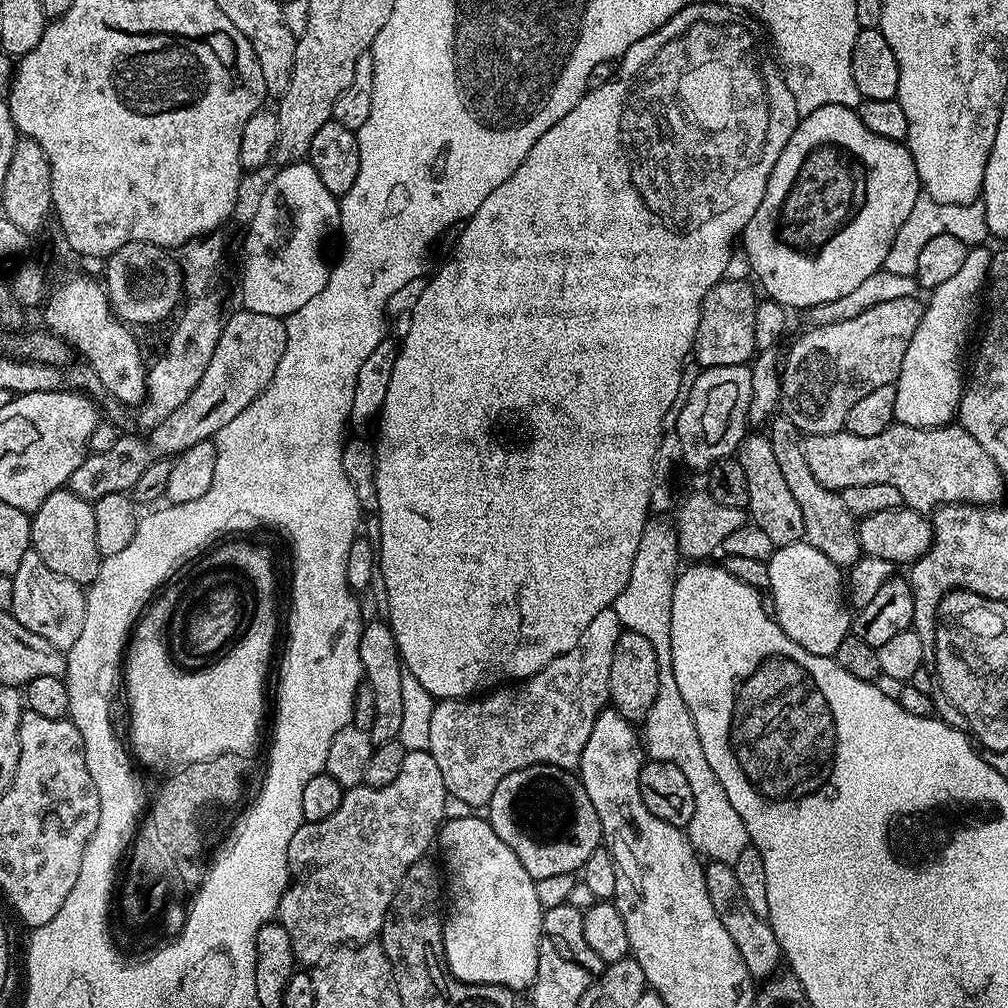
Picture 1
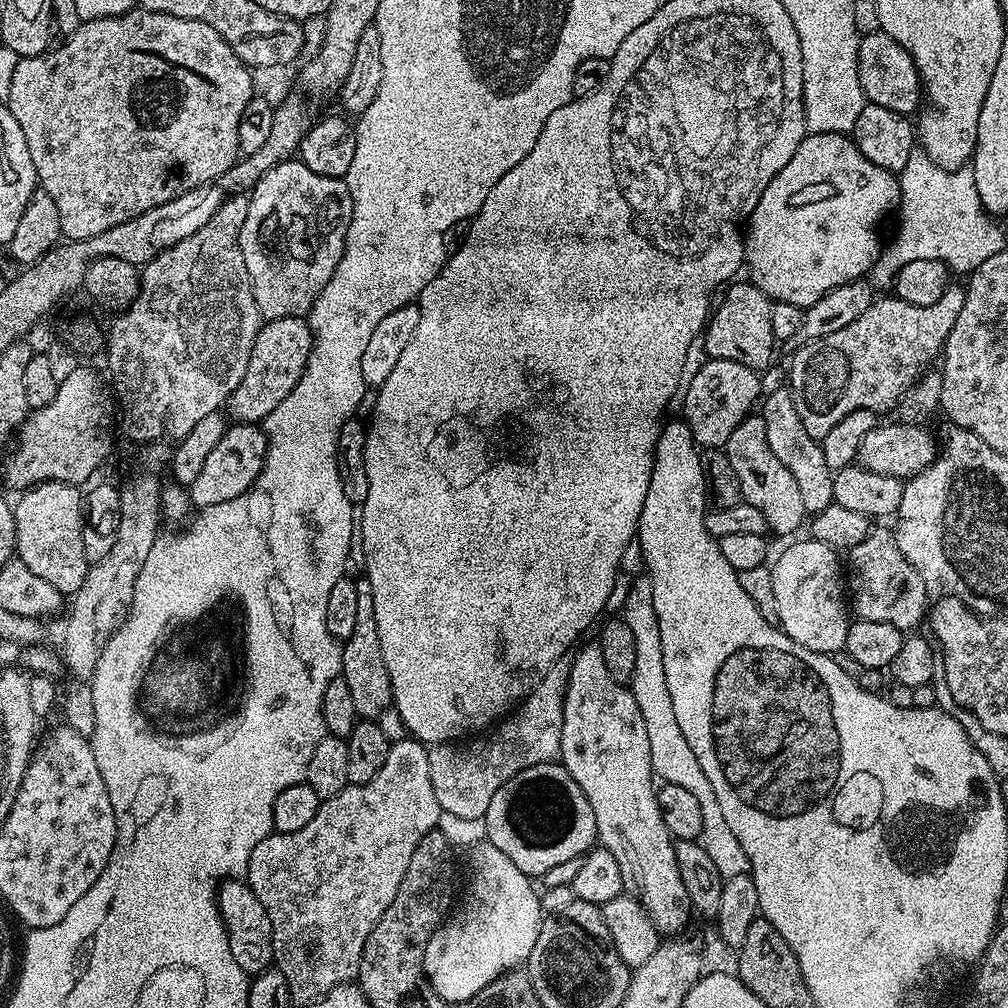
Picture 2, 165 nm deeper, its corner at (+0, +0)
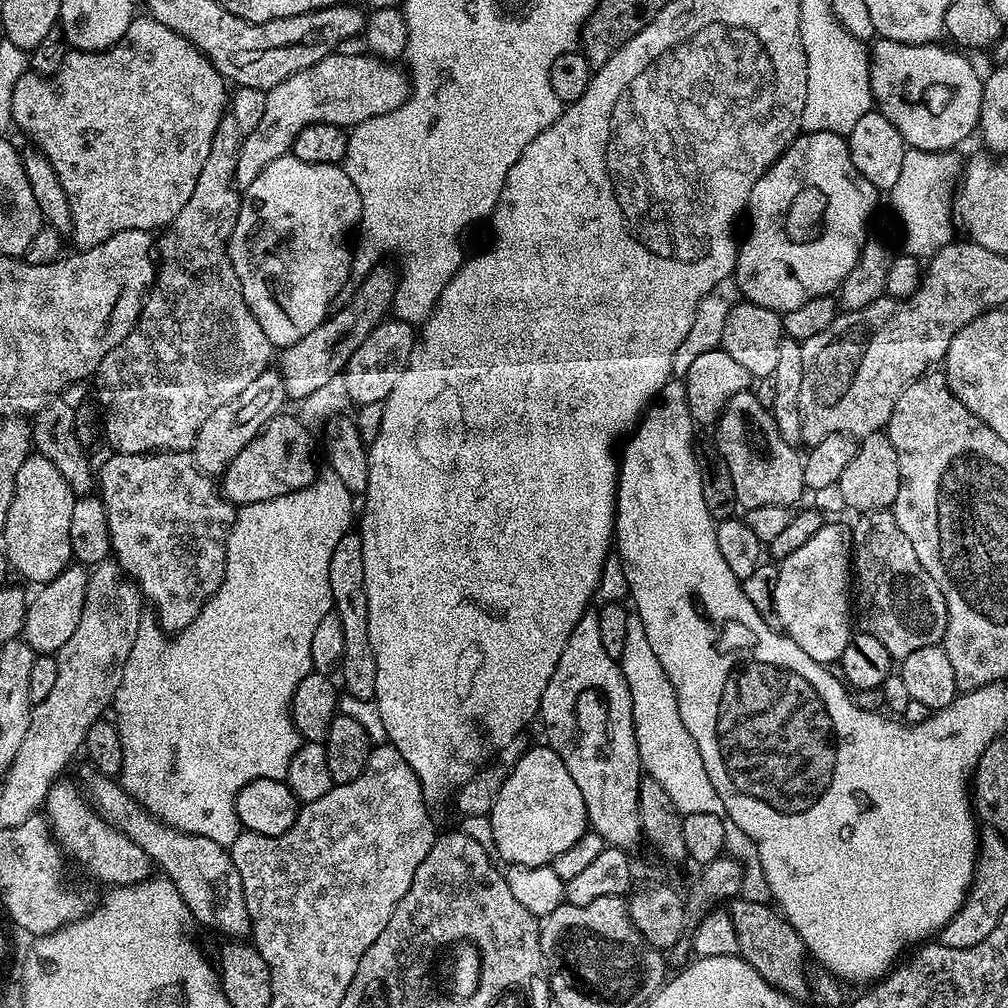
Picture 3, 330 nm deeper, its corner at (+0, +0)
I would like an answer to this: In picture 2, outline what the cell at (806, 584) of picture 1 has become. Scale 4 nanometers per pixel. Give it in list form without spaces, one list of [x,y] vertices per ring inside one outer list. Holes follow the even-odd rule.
[[[805,538],[792,544],[771,565],[774,594],[778,601],[779,627],[806,650],[835,654],[844,648],[850,623],[846,580],[837,549]]]

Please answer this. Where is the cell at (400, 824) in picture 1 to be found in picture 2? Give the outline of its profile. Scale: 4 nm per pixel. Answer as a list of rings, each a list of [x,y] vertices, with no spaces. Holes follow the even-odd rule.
[[[411,738],[397,739],[389,747],[386,754],[386,762],[382,762],[382,770],[370,778],[370,782],[365,784],[348,784],[340,793],[325,799],[321,803],[318,814],[302,826],[302,830],[293,832],[273,831],[271,836],[262,838],[258,846],[250,854],[250,862],[246,873],[246,882],[258,894],[258,902],[262,902],[266,914],[270,914],[270,926],[274,926],[274,938],[272,939],[272,963],[282,974],[286,974],[286,986],[290,986],[293,1005],[311,1006],[315,1000],[321,1000],[326,993],[334,990],[336,984],[346,984],[355,981],[360,974],[360,959],[362,950],[366,946],[366,938],[370,938],[370,930],[386,914],[386,906],[394,902],[394,894],[398,894],[398,886],[402,886],[402,878],[406,875],[406,866],[410,866],[410,858],[414,855],[414,850],[418,847],[418,842],[427,832],[433,831],[440,823],[440,807],[438,798],[434,795],[434,782],[430,782],[430,758],[428,748],[421,744],[419,740]]]

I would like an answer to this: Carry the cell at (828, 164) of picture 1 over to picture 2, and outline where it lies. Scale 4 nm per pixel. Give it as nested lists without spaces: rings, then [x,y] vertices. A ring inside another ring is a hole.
[[[843,132],[805,135],[798,150],[794,150],[794,158],[770,178],[770,186],[762,190],[758,206],[754,206],[746,221],[744,255],[746,272],[752,275],[749,276],[751,283],[756,284],[771,301],[780,300],[805,309],[818,302],[822,294],[867,277],[882,249],[882,239],[876,233],[876,227],[880,219],[899,203],[897,177],[882,170],[882,166],[874,166],[874,162],[858,150],[851,135]]]

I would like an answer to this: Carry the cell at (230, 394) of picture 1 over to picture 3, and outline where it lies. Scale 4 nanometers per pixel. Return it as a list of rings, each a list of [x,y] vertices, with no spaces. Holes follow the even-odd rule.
[[[380,262],[367,273],[368,276],[360,284],[360,289],[352,296],[352,301],[341,312],[333,311],[327,320],[323,320],[306,338],[298,338],[289,348],[283,349],[278,356],[278,371],[284,389],[289,397],[302,402],[314,390],[326,386],[335,376],[341,375],[350,362],[354,350],[366,342],[366,338],[389,315],[392,300],[396,296],[398,272],[388,262]]]

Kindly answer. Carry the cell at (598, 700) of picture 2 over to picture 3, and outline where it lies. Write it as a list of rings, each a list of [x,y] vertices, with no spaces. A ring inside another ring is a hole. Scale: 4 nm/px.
[[[595,611],[584,612],[574,626],[566,642],[566,650],[562,650],[562,658],[558,658],[558,666],[554,666],[554,674],[550,674],[546,690],[542,690],[538,720],[539,723],[544,723],[547,747],[552,748],[554,754],[558,754],[558,758],[562,758],[566,770],[570,770],[570,778],[574,778],[582,794],[582,802],[586,802],[591,831],[597,832],[604,839],[605,845],[613,848],[632,850],[636,843],[641,843],[638,786],[642,779],[642,769],[638,742],[634,734],[630,686],[626,686],[626,678],[618,661],[610,658],[610,654],[606,654],[606,649],[602,647]]]

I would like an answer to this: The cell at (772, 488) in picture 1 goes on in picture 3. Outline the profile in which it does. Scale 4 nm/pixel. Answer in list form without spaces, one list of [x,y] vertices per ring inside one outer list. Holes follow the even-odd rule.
[[[755,391],[734,394],[716,421],[714,431],[715,446],[730,470],[730,478],[734,478],[736,502],[741,509],[747,510],[754,506],[796,506],[800,495],[805,495],[801,453],[796,453],[797,449],[788,444],[782,434],[778,434],[778,426],[771,411],[762,407]]]

